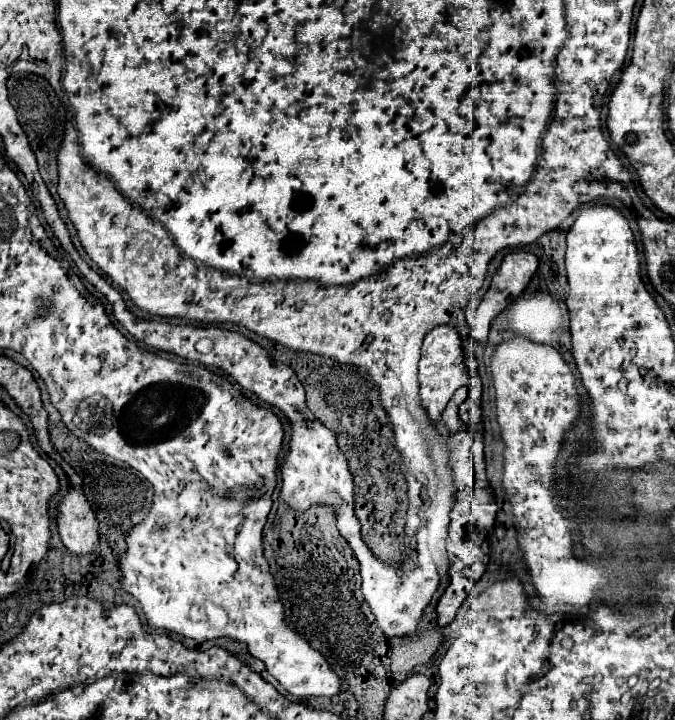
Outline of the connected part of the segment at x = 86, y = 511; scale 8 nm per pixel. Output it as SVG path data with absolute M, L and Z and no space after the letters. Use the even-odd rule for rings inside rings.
M66 465L66 475L70 477L70 491L60 503L58 511L58 533L64 547L74 555L88 555L98 551L98 519L86 501L80 475Z

